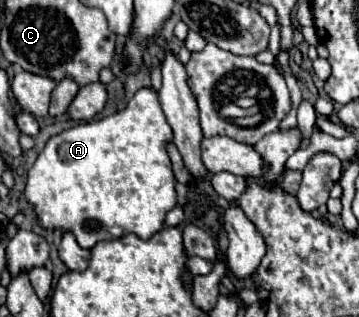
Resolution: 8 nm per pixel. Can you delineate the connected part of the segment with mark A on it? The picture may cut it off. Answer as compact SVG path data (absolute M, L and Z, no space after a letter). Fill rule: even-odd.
M142 87L126 105L126 109L114 113L114 115L108 115L104 119L98 119L98 121L92 121L92 123L82 123L82 125L76 125L72 129L66 129L54 137L50 137L50 141L46 143L44 151L38 155L34 167L30 169L30 175L28 175L28 183L26 183L26 199L36 207L36 213L38 213L38 219L40 219L40 225L46 227L46 229L58 229L62 227L64 231L72 231L78 239L78 245L84 247L84 249L92 249L98 241L108 241L108 239L118 239L126 233L136 233L140 239L150 239L154 233L158 233L162 227L164 227L164 217L170 209L176 207L176 177L172 173L172 163L170 163L170 157L168 157L168 151L166 151L166 145L172 141L172 129L170 125L166 123L166 117L160 109L160 103L158 103L158 93L154 89L146 89Z

